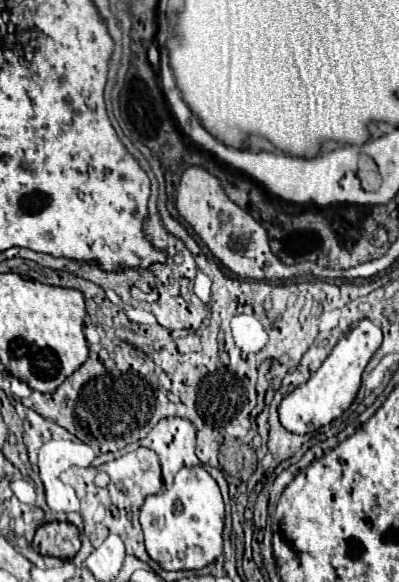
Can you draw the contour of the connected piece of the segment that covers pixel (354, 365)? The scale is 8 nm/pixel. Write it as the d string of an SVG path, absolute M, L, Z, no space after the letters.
M369 321L369 355L359 355L359 351L365 351L367 333L357 323L353 323L349 327L349 331L343 333L343 337L337 341L337 345L329 353L329 357L323 361L323 365L317 369L317 373L281 401L281 405L279 405L281 425L291 433L305 435L305 433L317 431L319 427L341 417L341 413L345 409L349 409L349 405L353 403L353 399L361 387L363 369L369 363L369 359L373 357L373 353L379 349L381 341L383 341L381 329Z

